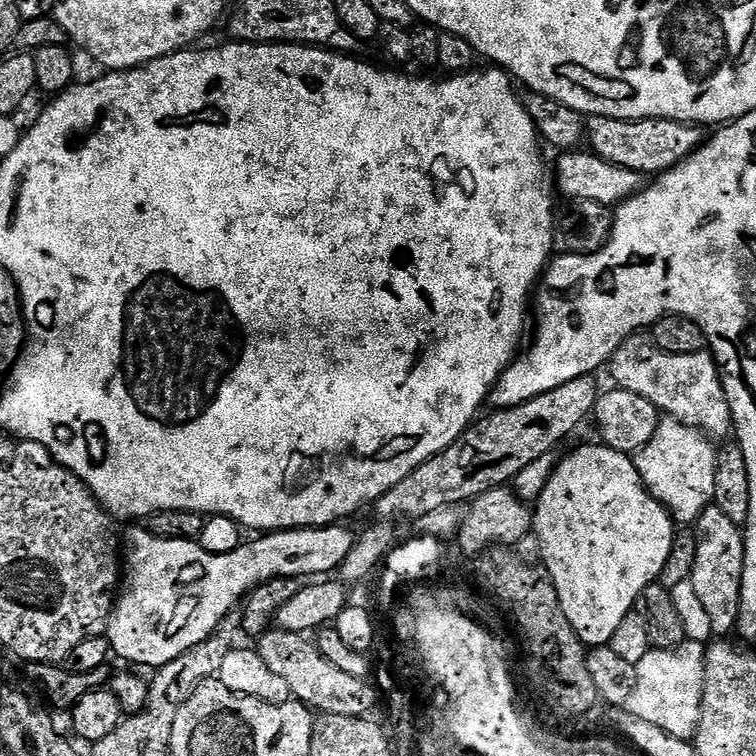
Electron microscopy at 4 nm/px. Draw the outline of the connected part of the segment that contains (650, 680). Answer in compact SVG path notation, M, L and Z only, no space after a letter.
M685 639L677 648L652 648L636 665L634 691L626 705L628 715L662 726L666 734L691 741L698 730L704 697L705 645Z

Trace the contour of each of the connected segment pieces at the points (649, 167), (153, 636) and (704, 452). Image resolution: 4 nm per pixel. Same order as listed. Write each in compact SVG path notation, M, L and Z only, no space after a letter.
M590 116L586 120L586 144L606 162L626 166L635 172L659 174L669 172L702 143L701 129L677 120L619 120Z
M337 522L325 528L286 528L283 532L261 535L256 538L260 540L252 540L249 544L248 541L241 543L240 547L226 554L210 554L196 540L163 540L150 535L143 526L129 527L132 529L122 536L122 587L108 619L106 639L109 649L132 664L145 664L151 670L159 670L212 635L248 593L260 584L279 576L324 578L335 573L356 544L354 532L344 526Z
M664 418L654 430L654 438L650 438L650 442L646 442L646 446L641 452L635 453L634 459L638 474L648 493L672 515L672 519L677 525L692 526L695 525L699 516L714 504L716 453L717 449L714 447L713 441L709 440L704 433L677 420Z

